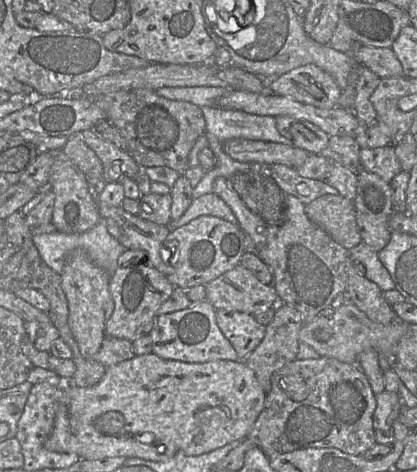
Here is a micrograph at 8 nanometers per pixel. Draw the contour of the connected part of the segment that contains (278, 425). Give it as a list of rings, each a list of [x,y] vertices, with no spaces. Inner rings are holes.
[[[334,358],[295,359],[271,376],[271,388],[266,394],[264,407],[246,438],[252,440],[267,456],[306,448],[337,448],[347,454],[362,455],[376,444],[373,414],[376,395],[357,364],[347,364]],[[285,375],[296,375],[305,381],[309,395],[302,401],[293,401],[280,385]]]

